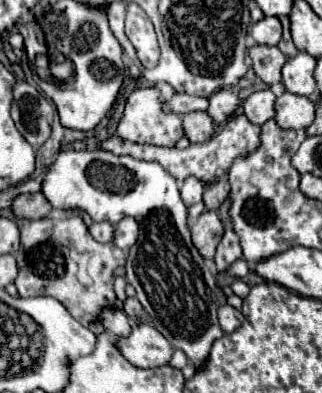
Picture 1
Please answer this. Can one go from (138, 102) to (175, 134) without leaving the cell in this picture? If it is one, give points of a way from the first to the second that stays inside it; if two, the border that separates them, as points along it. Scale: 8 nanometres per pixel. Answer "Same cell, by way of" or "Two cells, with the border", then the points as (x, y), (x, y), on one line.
Same cell, by way of (169, 126)

